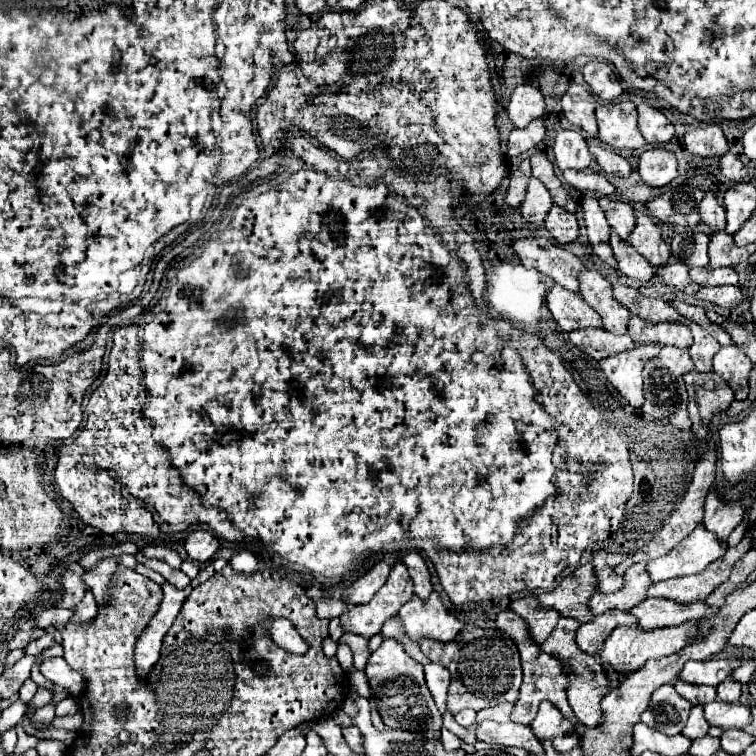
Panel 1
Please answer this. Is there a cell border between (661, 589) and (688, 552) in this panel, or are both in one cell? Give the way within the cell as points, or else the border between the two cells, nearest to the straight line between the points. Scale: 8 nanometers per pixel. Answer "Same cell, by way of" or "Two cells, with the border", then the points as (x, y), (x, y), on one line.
Two cells, with the border (652, 584), (685, 575), (702, 573), (705, 569), (708, 569), (710, 564), (721, 560), (721, 557), (725, 555), (728, 548)

